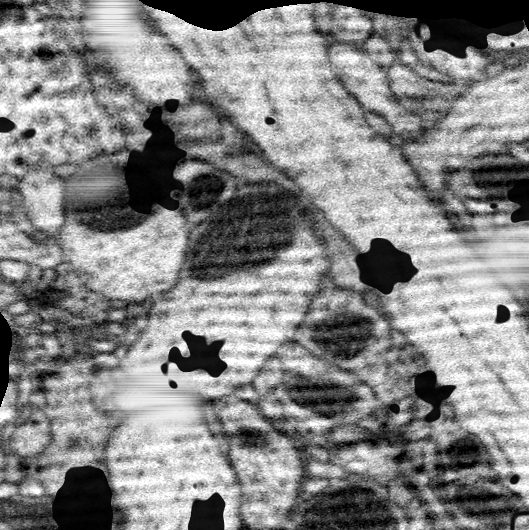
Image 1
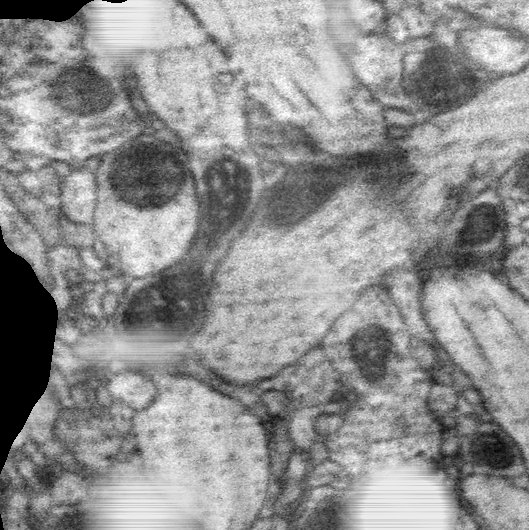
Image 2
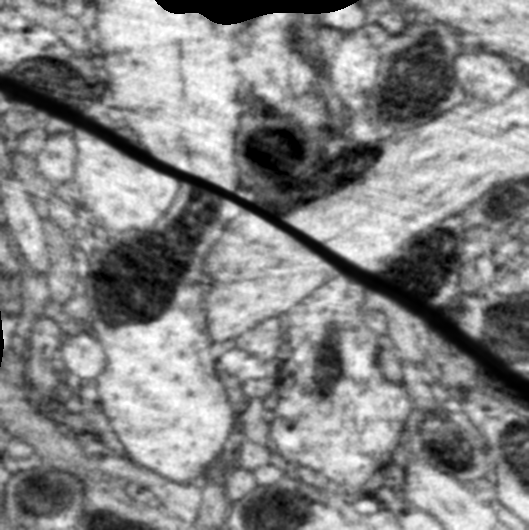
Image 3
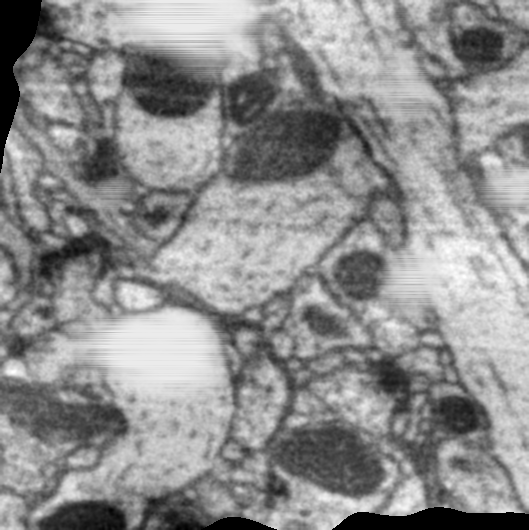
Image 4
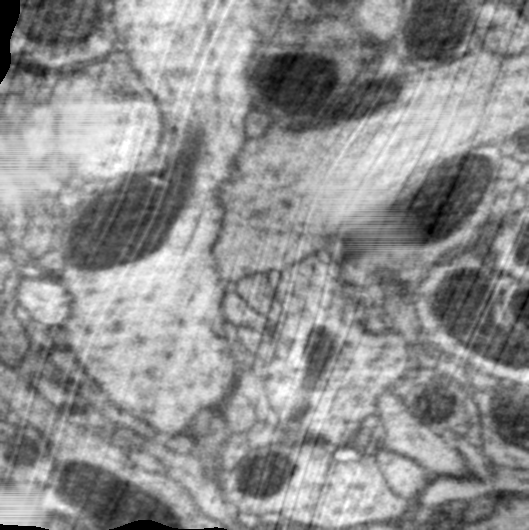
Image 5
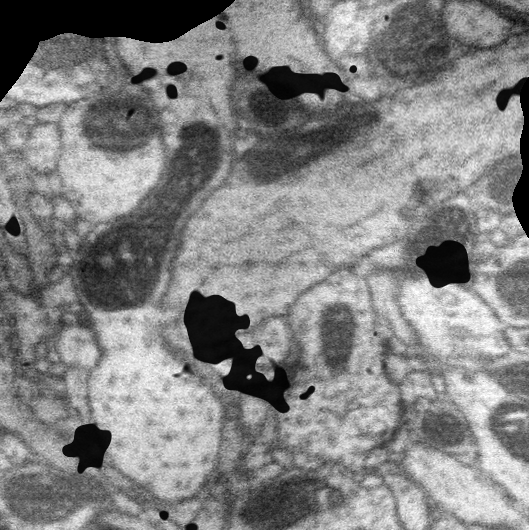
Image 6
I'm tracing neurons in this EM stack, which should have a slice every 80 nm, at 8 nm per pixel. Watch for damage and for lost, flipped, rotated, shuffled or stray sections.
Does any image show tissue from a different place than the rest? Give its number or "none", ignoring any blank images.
none

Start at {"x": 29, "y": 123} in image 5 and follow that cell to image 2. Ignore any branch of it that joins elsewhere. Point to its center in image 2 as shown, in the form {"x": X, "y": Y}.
{"x": 78, "y": 202}

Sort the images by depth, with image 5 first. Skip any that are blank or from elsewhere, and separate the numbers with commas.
5, 3, 6, 2, 4, 1

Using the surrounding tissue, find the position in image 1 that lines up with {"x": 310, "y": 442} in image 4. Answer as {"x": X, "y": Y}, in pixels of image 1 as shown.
{"x": 327, "y": 507}

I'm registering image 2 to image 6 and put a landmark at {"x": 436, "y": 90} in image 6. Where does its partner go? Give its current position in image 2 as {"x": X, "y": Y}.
{"x": 464, "y": 114}

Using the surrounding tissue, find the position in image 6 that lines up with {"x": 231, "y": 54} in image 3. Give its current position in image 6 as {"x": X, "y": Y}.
{"x": 232, "y": 23}

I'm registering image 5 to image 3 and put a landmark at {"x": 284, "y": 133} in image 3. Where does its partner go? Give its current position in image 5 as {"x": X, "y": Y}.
{"x": 307, "y": 62}

